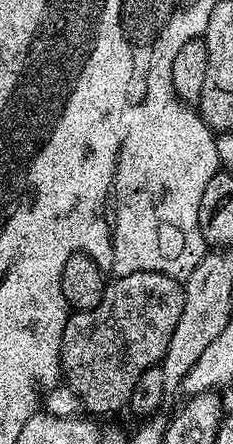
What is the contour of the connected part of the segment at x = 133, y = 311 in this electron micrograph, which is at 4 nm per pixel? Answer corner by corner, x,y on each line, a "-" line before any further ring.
141,270
107,283
96,308
74,310
62,333
62,372
65,385
78,394
83,407
94,414
114,414
125,407
136,380
166,355
172,332
184,312
185,289
170,274

